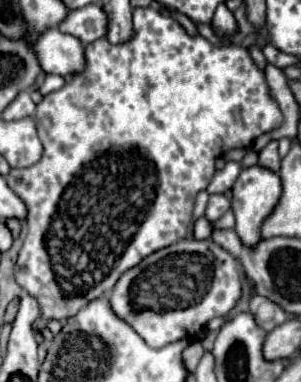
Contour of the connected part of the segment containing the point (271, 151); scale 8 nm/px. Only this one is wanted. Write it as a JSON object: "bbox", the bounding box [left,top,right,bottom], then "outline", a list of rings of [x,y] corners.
{"bbox":[260,141,280,171],"outline":[[[270,141],[262,151],[260,151],[260,165],[270,167],[272,171],[280,169],[280,157],[278,157],[278,141]]]}

